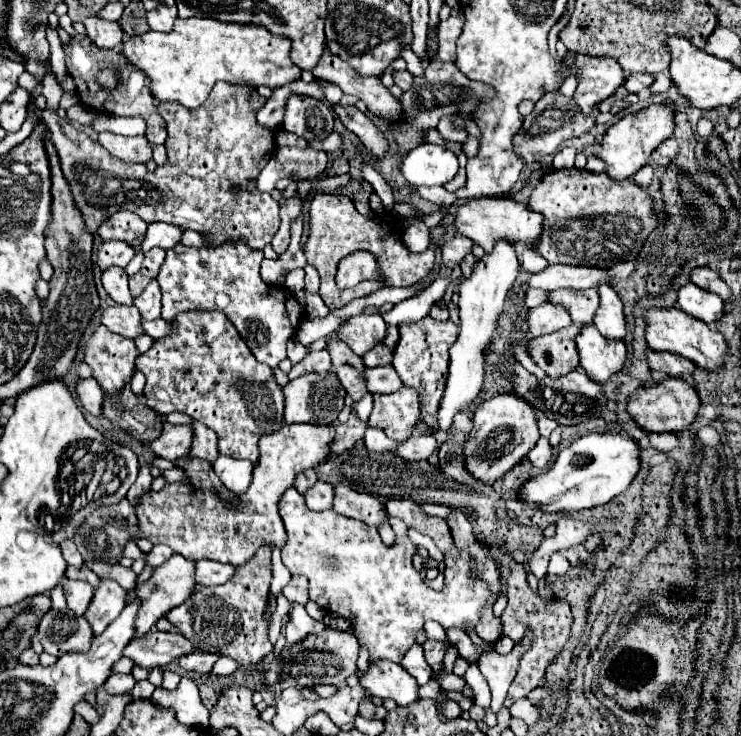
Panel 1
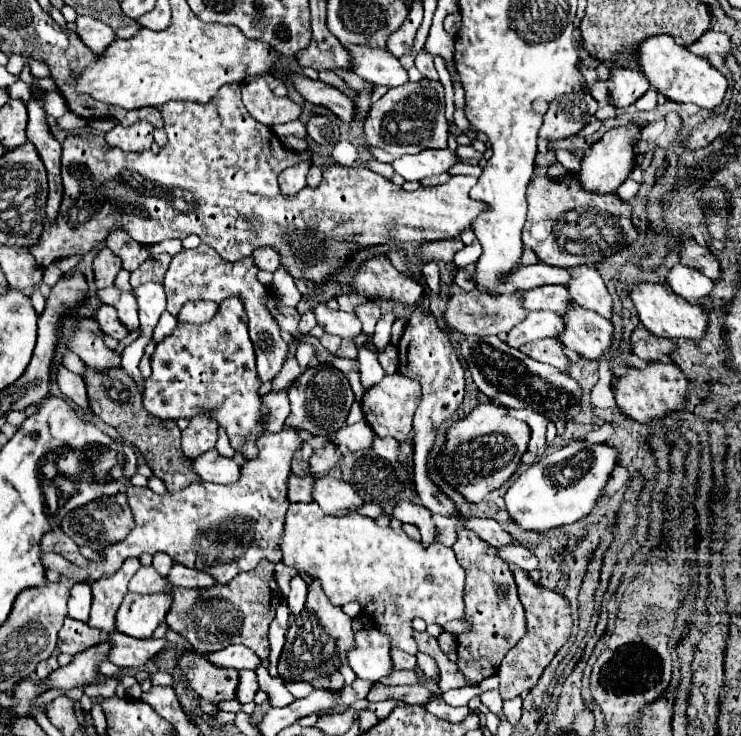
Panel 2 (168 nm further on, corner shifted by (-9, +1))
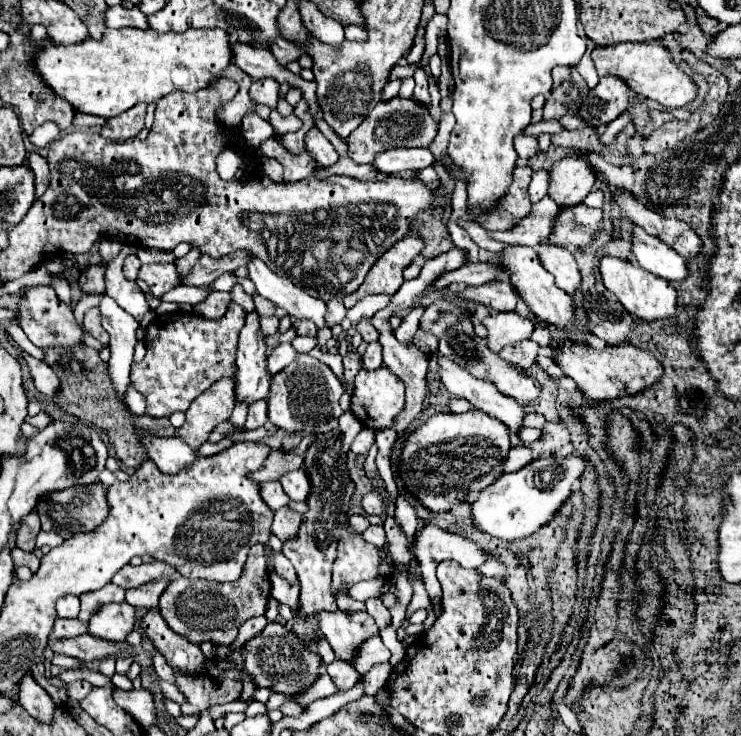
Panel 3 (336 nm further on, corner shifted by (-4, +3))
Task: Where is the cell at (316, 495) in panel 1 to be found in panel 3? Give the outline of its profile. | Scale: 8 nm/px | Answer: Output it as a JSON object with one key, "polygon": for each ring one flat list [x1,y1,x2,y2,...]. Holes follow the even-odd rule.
{"polygon":[[264,482,260,486,260,494,264,496,266,504,272,510,278,510,278,508,282,508,282,506,286,506,290,502,290,498,284,494,284,488,278,482]]}

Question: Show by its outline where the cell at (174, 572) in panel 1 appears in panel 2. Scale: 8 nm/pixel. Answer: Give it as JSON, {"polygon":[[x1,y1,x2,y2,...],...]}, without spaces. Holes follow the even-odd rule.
{"polygon":[[127,594,117,610,115,630,131,638,151,638,153,630,165,620,173,598,169,594]]}

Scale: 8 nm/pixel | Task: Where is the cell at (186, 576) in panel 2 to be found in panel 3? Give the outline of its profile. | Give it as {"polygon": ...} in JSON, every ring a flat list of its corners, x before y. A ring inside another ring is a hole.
{"polygon":[[154,560,150,564,140,564,140,566,132,566,132,564,126,564,124,568,120,568,112,582,122,586,122,588,136,588,140,584,146,584,146,582,152,582,152,580,158,580,158,578,170,578,174,580,178,574,176,574,176,568,168,562,162,562,162,560]]}

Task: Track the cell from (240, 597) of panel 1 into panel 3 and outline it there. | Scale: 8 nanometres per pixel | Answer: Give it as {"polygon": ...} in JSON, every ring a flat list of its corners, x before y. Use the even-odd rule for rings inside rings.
{"polygon":[[254,544,248,552,240,580,226,584,206,584,204,580,188,580,176,576,160,596,160,614,166,624,192,644,212,642,228,646,236,640,238,626,252,616,266,612,270,598,270,576,264,560,264,544]]}

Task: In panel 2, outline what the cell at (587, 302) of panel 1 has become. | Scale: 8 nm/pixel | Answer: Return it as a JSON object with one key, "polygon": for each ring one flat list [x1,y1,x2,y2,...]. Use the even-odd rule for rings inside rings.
{"polygon":[[541,286,537,290,521,292,521,304,527,312,531,310,553,310,563,312,567,302,571,300,569,290,565,286]]}

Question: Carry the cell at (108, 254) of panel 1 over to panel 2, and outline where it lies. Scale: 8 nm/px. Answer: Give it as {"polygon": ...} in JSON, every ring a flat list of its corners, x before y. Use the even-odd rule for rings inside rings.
{"polygon":[[107,246,101,248,95,256,95,262,93,262,95,286,97,288,113,286,113,280,115,280,119,270,121,270,121,258,115,252,111,252]]}

